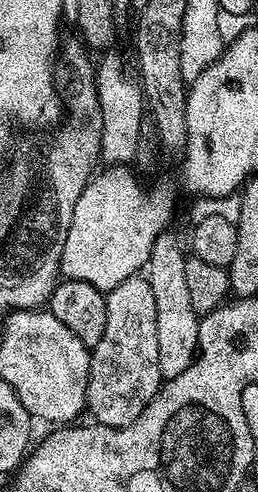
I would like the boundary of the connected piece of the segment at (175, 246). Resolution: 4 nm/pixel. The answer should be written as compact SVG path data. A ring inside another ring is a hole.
M166 231L155 239L155 247L151 247L149 262L143 273L151 283L151 292L155 295L155 331L159 335L159 371L162 378L183 375L197 356L197 323L199 314L191 307L191 299L187 295L187 278L185 278L186 250L181 250L173 231Z

